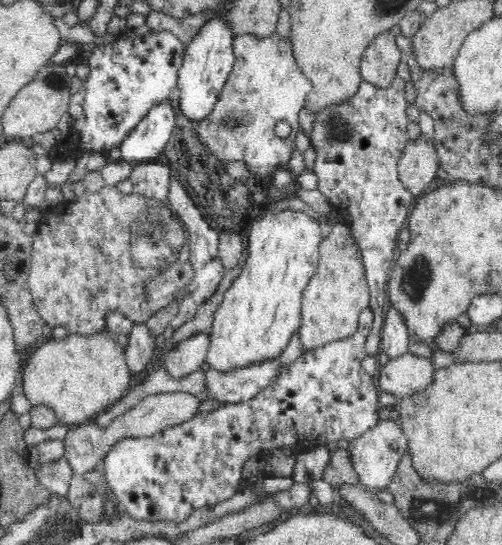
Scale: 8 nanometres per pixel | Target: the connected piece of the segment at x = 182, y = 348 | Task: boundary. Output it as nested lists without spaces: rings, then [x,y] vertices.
[[[203,333],[182,340],[166,354],[164,369],[167,375],[176,381],[206,366],[208,348],[209,337]]]

